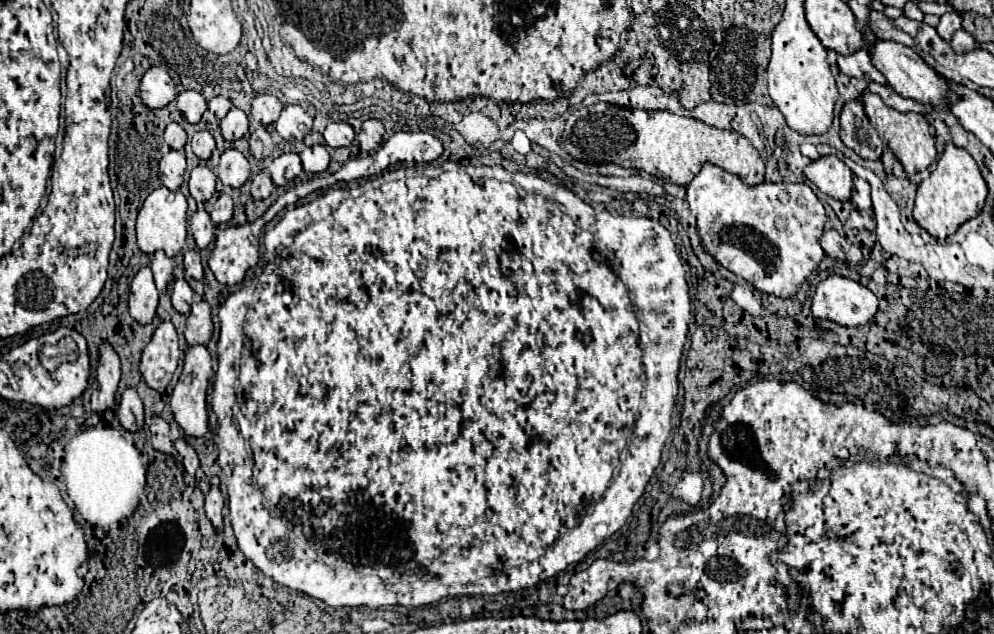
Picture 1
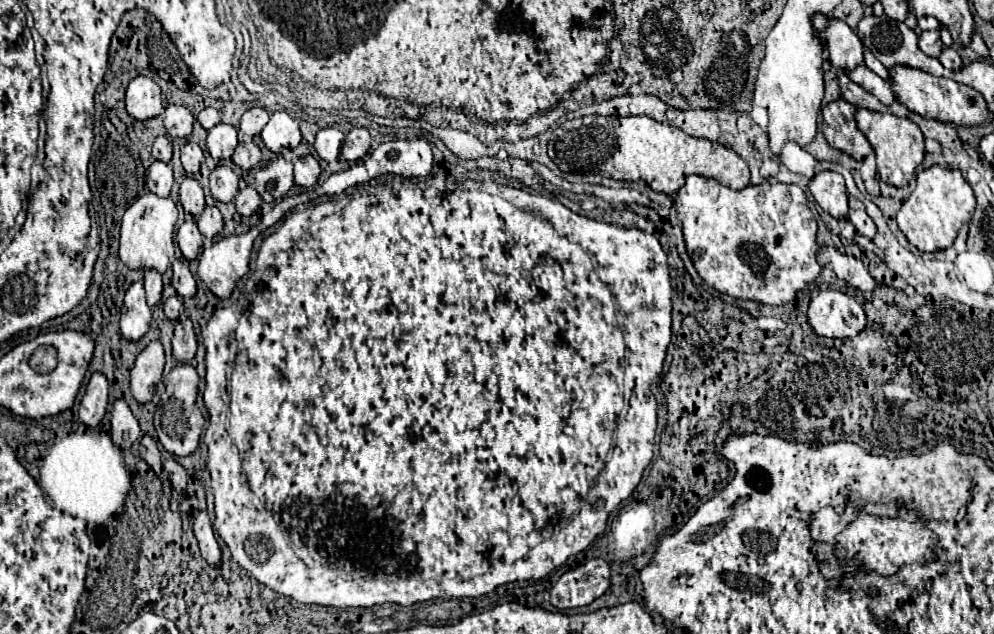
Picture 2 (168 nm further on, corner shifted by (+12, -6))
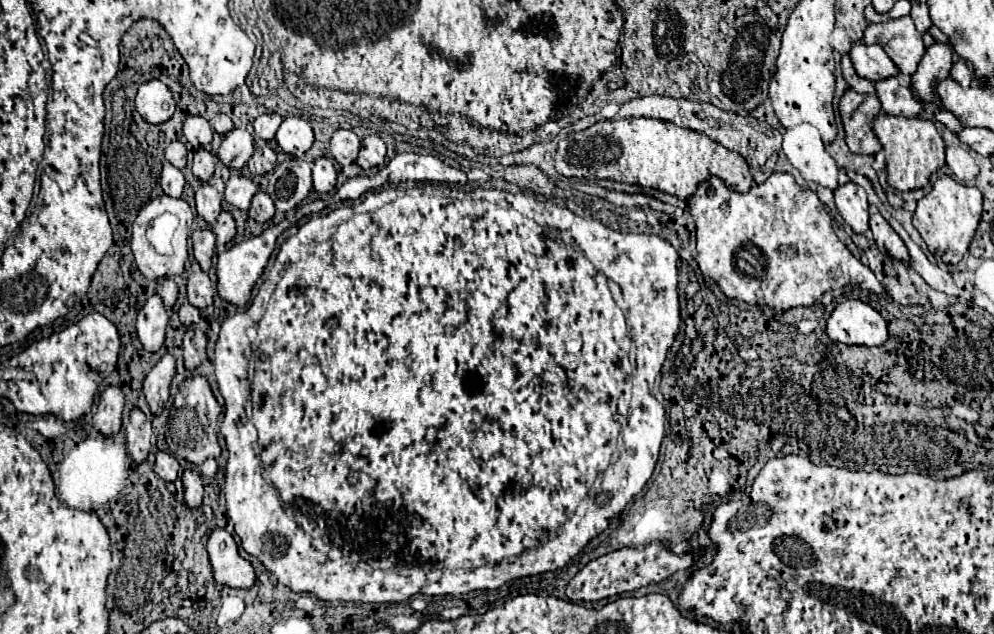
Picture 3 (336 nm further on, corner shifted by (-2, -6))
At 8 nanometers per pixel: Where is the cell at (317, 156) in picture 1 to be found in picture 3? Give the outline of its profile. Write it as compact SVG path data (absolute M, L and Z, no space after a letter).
M320 157L312 163L312 177L314 177L314 189L318 193L330 193L336 185L336 169L332 159Z

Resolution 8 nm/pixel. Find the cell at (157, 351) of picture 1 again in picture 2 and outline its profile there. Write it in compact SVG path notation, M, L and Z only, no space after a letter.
M152 341L138 357L130 371L130 391L138 403L148 403L164 369L164 349L160 341Z

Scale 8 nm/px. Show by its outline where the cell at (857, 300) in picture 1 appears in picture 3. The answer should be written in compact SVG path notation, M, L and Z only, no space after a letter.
M860 299L842 301L828 317L826 333L832 341L846 345L882 345L888 339L882 315Z

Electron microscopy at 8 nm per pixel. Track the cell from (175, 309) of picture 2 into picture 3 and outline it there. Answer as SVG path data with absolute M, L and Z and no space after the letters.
M184 303L184 305L178 309L178 317L180 317L180 321L182 321L184 325L194 325L194 323L200 321L200 311L198 311L194 305Z

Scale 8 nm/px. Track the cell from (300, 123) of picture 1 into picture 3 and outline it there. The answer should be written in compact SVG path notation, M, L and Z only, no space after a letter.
M286 117L276 133L280 149L292 157L306 153L314 143L314 131L302 117Z

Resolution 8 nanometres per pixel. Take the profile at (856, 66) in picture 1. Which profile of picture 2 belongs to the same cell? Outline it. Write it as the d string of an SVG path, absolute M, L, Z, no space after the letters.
M860 65L860 67L852 69L852 71L848 71L848 77L854 83L858 83L862 89L872 93L882 105L890 107L894 103L894 93L892 93L890 85L884 79L880 79L876 73L872 73L866 65Z

